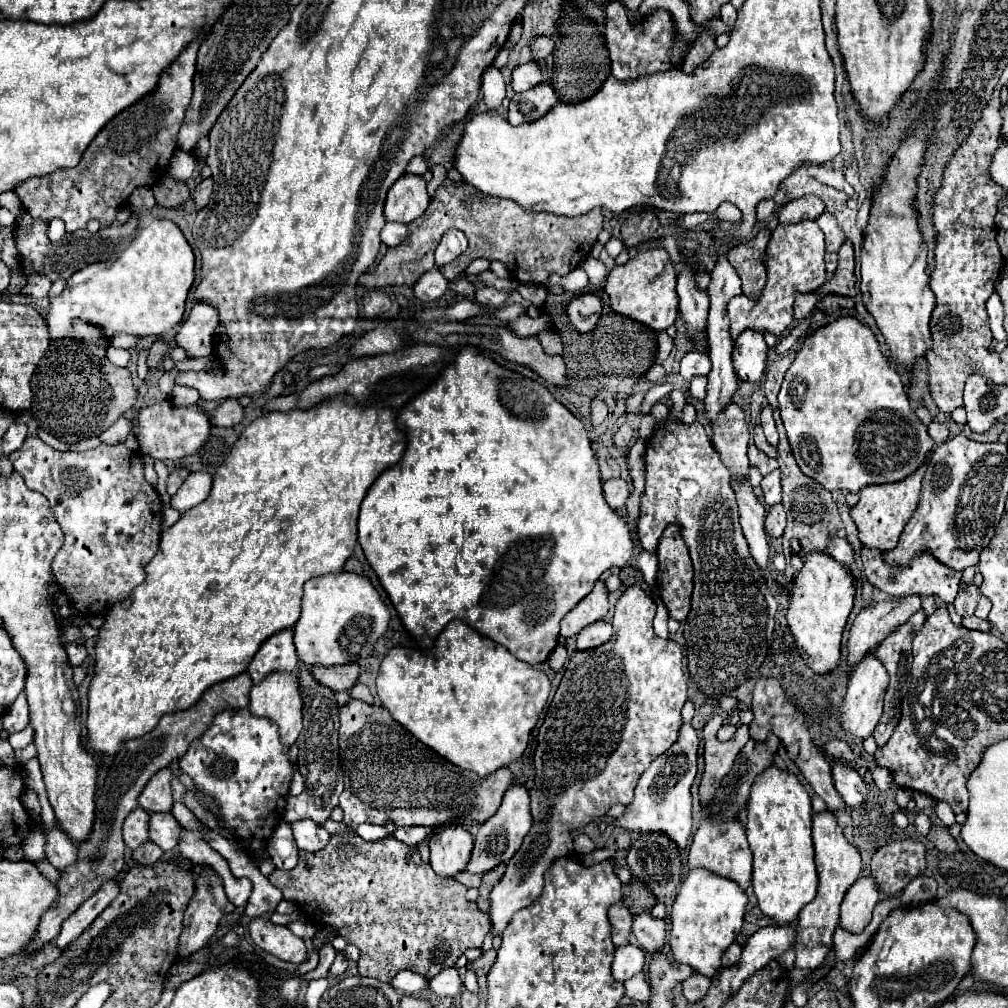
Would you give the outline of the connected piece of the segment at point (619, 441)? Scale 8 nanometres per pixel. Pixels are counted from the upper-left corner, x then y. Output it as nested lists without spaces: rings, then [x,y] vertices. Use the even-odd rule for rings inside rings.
[[[628,424],[620,426],[620,430],[618,430],[616,436],[614,436],[614,444],[616,444],[616,448],[624,450],[624,448],[630,444],[630,440],[632,440],[632,428],[630,428]]]

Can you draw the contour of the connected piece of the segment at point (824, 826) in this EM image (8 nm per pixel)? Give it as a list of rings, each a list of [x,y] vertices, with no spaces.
[[[830,810],[818,812],[812,816],[812,840],[816,850],[816,868],[818,868],[818,894],[806,904],[798,914],[798,940],[796,940],[796,960],[794,968],[814,970],[822,964],[826,952],[832,946],[832,934],[840,920],[840,902],[848,888],[860,878],[862,858],[860,852],[844,838],[836,816]]]

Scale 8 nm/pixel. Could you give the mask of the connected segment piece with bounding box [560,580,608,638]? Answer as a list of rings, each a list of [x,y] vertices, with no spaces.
[[[596,582],[594,590],[582,598],[560,622],[560,636],[562,638],[570,638],[576,636],[582,628],[602,620],[608,612],[608,590],[604,586],[604,582]]]

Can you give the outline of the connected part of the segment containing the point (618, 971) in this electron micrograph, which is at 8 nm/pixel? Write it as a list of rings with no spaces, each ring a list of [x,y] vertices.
[[[634,944],[620,946],[620,948],[616,948],[616,954],[614,954],[612,976],[616,978],[616,982],[624,984],[626,980],[630,980],[638,972],[642,972],[644,962],[646,962],[646,954],[638,946],[634,946]]]

